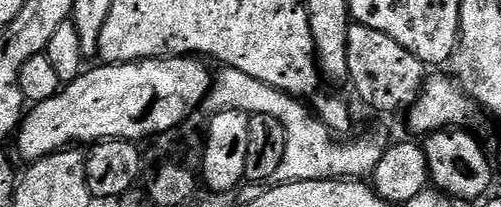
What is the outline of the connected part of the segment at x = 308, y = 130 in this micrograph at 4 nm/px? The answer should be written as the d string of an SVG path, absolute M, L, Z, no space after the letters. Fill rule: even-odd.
M223 66L222 71L213 76L208 88L208 94L204 100L207 112L217 113L219 111L244 111L247 115L267 115L276 117L280 125L284 125L284 133L288 133L288 149L286 150L286 162L284 164L284 179L288 183L298 183L303 177L314 177L318 181L325 179L340 179L343 181L362 181L373 176L376 165L380 165L380 157L384 157L388 146L388 138L382 131L374 131L371 135L362 135L359 139L355 137L340 141L329 127L323 125L321 119L312 114L311 108L306 107L301 98L284 93L275 87L264 85L264 81L256 81L256 77L248 77L248 73L240 73L240 69Z

